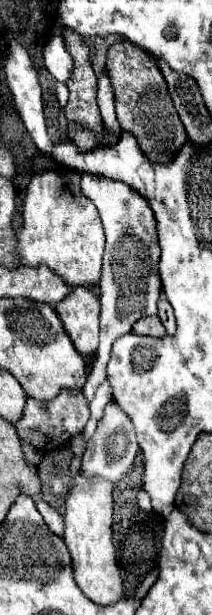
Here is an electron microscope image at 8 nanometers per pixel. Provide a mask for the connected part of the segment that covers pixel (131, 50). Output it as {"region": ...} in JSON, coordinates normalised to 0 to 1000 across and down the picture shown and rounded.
{"region":[[[561,65],[505,85],[505,124],[542,150],[542,182],[571,211],[618,215],[665,244],[684,244],[722,263],[797,263],[825,244],[844,244],[844,237],[863,237],[882,228],[882,218],[731,98],[627,68]]]}

